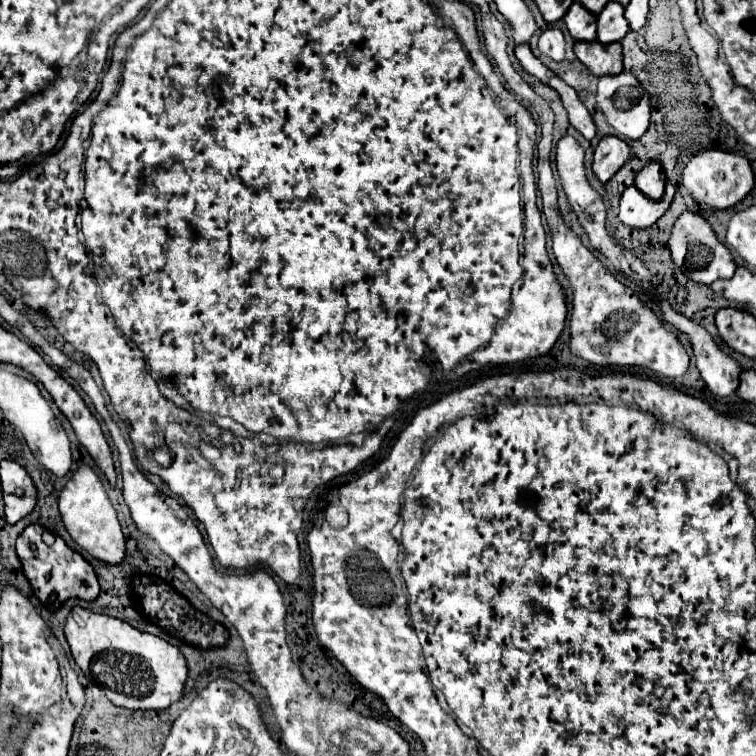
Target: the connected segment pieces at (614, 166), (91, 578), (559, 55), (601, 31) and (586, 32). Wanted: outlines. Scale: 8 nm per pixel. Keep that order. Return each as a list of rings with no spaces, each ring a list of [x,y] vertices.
[[[604,136],[596,146],[592,170],[598,176],[598,180],[606,184],[618,172],[618,168],[628,160],[628,156],[630,148],[624,140],[616,136]]]
[[[30,524],[16,540],[16,552],[22,562],[24,576],[28,578],[30,586],[34,588],[34,596],[44,604],[48,610],[58,610],[68,598],[82,598],[82,600],[96,600],[100,594],[98,578],[94,568],[72,548],[66,546],[62,538],[56,538],[52,546],[42,542],[42,528],[38,524]]]
[[[548,28],[546,32],[542,32],[538,46],[552,60],[556,60],[556,62],[564,60],[564,34],[560,28]]]
[[[608,2],[598,14],[598,40],[604,44],[618,42],[628,32],[628,22],[624,18],[624,6],[618,2]]]
[[[574,2],[564,16],[564,24],[574,40],[596,40],[596,16],[580,2]]]

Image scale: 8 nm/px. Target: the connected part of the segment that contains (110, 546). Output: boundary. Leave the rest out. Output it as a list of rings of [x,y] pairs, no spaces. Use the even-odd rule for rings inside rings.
[[[82,464],[70,478],[70,482],[66,484],[66,488],[60,492],[60,514],[62,514],[62,522],[68,530],[68,534],[72,536],[72,540],[84,548],[88,554],[92,554],[94,558],[106,562],[106,564],[120,564],[126,556],[126,538],[122,534],[118,516],[110,504],[110,498],[98,478],[98,474]]]

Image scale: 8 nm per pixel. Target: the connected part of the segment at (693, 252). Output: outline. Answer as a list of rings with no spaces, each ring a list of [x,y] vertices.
[[[686,210],[674,224],[670,240],[668,240],[670,252],[672,252],[672,260],[676,264],[676,268],[680,268],[690,280],[694,282],[702,282],[702,284],[712,284],[718,278],[732,278],[734,270],[736,270],[736,262],[734,256],[730,254],[730,250],[716,238],[710,222],[700,216],[698,212],[690,212]]]

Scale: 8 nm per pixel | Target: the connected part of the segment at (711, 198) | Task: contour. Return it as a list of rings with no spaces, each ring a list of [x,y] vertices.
[[[706,150],[706,152],[692,156],[692,160],[684,168],[682,178],[684,178],[682,182],[686,190],[698,204],[706,204],[718,210],[732,208],[754,188],[754,172],[750,168],[748,158],[730,154],[730,152],[722,152],[722,150]]]

